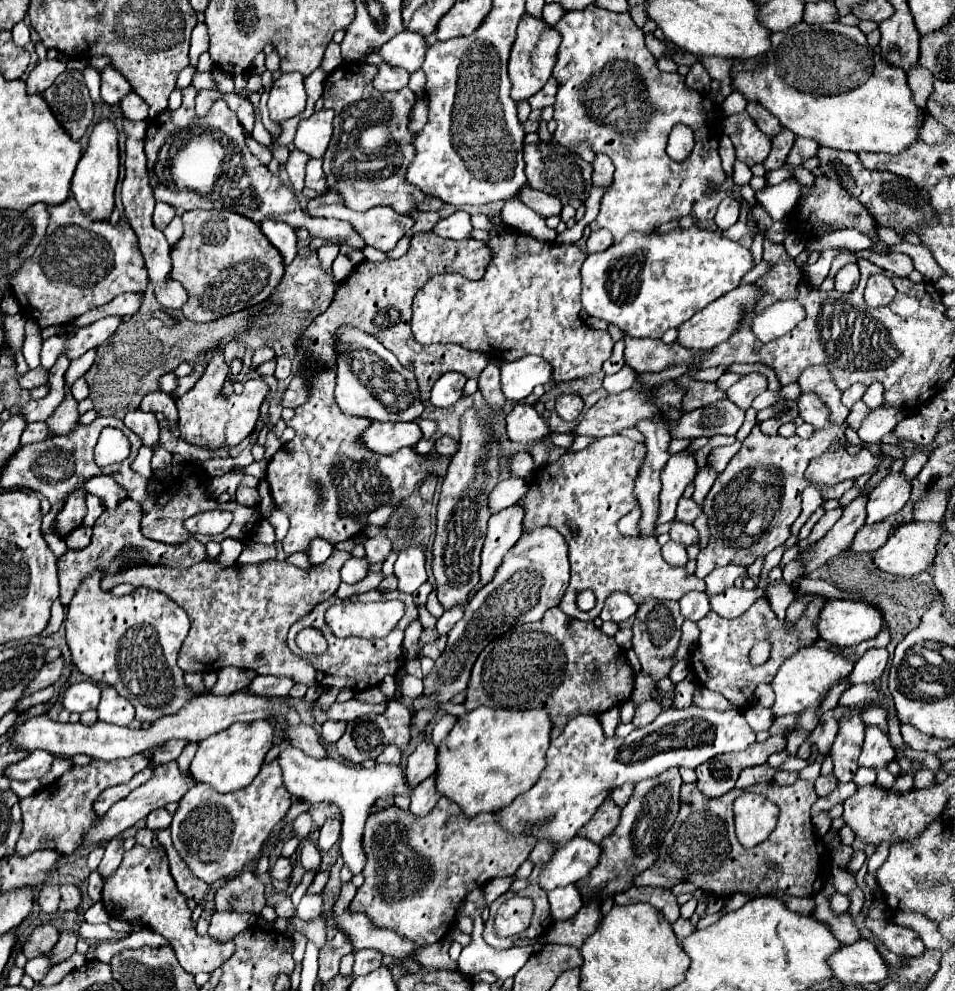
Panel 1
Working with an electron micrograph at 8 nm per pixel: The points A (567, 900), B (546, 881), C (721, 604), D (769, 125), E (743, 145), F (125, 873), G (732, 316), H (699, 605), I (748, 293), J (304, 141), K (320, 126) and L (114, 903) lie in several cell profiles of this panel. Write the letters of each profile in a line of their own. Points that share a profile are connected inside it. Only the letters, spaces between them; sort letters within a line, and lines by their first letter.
A
B
C
D
E
F L
G I
H
J K

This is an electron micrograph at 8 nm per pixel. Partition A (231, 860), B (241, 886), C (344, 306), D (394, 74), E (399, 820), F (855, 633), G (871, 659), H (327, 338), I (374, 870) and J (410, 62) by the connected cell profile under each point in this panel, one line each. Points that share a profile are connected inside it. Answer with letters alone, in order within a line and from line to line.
A
B
C H
D
E I
F
G
J

